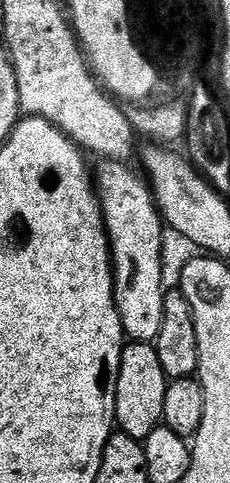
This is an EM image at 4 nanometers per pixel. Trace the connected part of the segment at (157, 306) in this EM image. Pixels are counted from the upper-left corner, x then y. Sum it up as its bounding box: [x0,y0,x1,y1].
[94,161,166,343]

